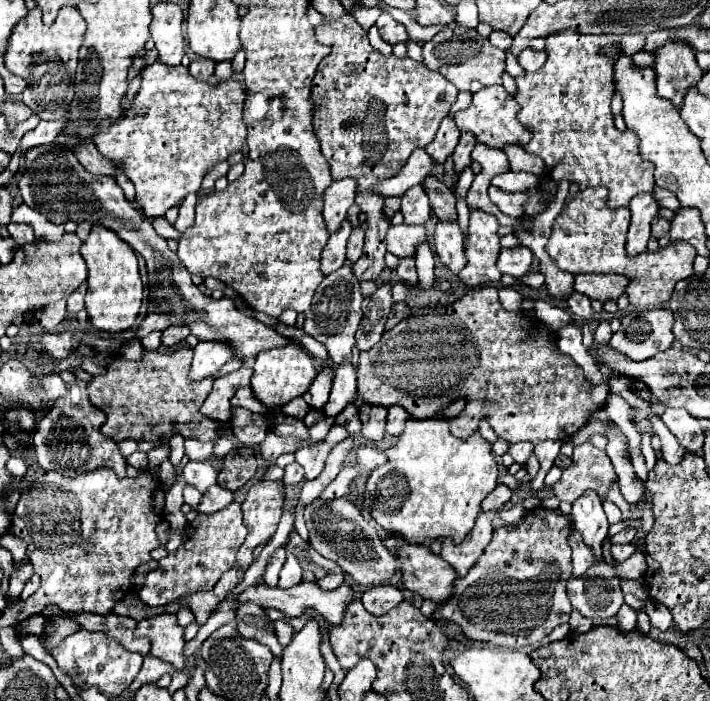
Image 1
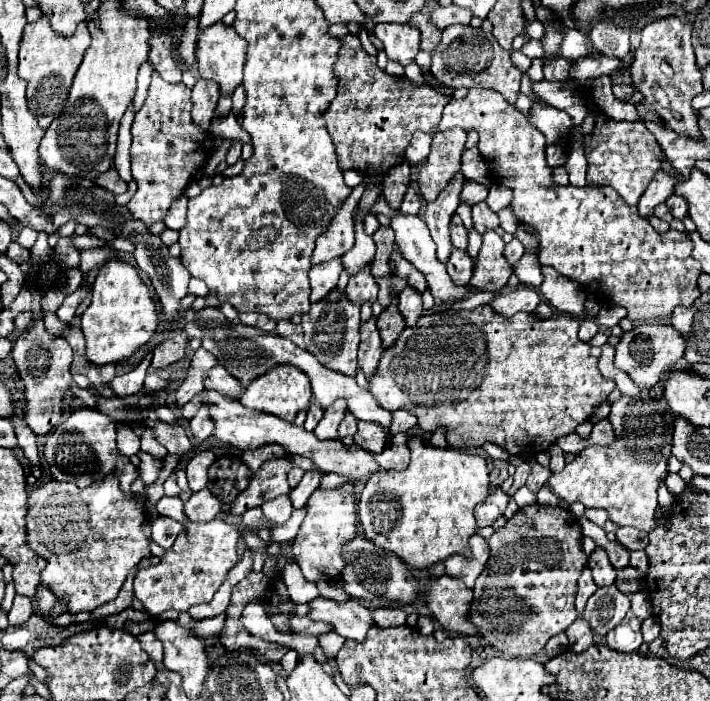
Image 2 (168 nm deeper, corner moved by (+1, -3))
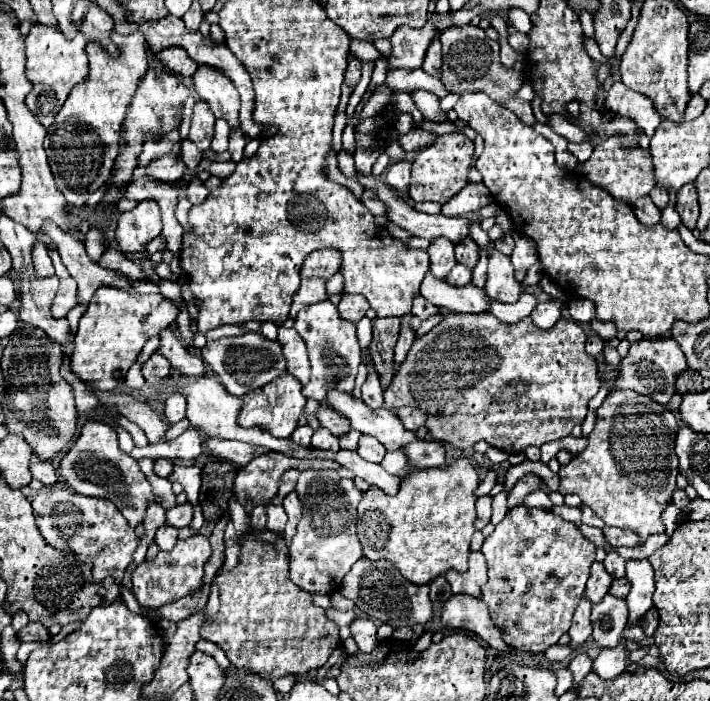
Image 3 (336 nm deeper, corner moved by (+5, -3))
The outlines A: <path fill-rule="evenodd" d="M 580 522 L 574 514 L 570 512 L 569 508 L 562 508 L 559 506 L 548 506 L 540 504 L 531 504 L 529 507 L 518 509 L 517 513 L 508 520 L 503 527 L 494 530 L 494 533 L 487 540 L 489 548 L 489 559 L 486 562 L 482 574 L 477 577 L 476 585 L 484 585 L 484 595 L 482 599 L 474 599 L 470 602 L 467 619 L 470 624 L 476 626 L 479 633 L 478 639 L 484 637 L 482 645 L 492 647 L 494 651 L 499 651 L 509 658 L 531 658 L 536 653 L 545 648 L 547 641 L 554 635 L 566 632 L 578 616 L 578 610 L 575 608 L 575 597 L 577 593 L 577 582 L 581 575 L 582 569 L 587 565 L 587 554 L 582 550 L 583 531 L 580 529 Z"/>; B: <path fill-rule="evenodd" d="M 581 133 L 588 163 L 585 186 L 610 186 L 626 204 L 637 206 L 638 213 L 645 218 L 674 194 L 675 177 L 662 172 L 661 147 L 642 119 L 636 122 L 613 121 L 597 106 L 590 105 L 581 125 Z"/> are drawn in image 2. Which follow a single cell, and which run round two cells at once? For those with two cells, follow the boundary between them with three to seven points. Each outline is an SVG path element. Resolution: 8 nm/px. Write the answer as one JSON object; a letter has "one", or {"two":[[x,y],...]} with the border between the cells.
{"A":"one","B":{"two":[[660,170],[643,190],[638,199],[637,206]]}}

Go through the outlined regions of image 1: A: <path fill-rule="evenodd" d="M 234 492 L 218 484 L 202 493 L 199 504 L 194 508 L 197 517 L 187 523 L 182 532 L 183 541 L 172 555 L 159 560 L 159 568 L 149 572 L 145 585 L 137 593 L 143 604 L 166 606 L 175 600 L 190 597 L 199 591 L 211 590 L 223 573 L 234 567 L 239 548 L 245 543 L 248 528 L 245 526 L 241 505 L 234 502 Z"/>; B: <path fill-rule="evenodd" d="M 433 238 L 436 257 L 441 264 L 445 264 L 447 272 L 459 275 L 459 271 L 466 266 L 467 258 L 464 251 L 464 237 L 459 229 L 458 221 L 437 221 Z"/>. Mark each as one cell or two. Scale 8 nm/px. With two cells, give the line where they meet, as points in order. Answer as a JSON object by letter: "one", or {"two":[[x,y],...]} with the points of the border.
{"A":{"two":[[233,502],[228,503],[213,513],[198,513]]},"B":"one"}

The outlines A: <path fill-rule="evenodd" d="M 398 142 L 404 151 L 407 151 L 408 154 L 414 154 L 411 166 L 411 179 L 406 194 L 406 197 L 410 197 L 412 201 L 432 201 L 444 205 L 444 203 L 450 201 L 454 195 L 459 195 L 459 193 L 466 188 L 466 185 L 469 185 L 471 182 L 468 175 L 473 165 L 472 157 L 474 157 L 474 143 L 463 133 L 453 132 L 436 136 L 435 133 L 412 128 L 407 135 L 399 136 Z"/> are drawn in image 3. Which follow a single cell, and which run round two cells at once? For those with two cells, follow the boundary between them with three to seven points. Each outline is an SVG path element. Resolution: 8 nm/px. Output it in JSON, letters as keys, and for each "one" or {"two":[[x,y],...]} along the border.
{"A":{"two":[[437,136],[428,146],[413,153]]}}

